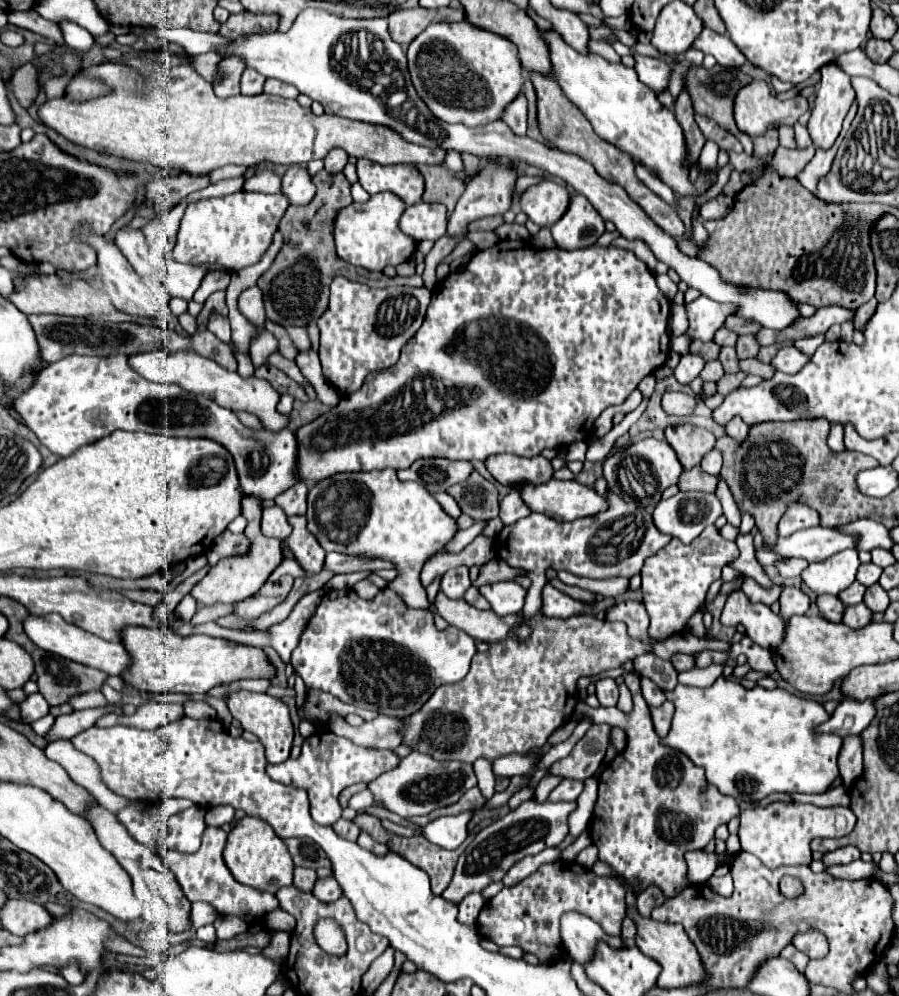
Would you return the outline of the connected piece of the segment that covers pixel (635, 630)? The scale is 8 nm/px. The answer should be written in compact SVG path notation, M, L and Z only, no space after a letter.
M626 600L622 604L616 604L614 608L608 610L608 620L622 620L628 626L628 634L632 638L650 642L650 638L646 638L648 614L646 614L646 608L640 602Z

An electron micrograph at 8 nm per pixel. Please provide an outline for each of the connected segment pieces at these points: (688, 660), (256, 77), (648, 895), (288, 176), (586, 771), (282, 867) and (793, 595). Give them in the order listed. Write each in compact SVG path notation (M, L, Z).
M674 654L672 658L670 658L670 662L672 662L672 666L678 670L678 672L684 672L684 670L692 670L694 668L694 656L690 656L690 654Z
M246 68L244 70L244 74L242 74L242 94L244 96L258 96L258 94L262 94L264 92L264 82L266 82L266 78L258 72L258 70L254 70L254 68Z
M652 886L652 888L644 890L644 892L638 896L636 906L638 906L640 914L650 916L650 912L654 910L654 906L660 906L664 900L666 900L666 898L662 898L662 892L660 892L660 890L654 890L654 886Z
M290 166L282 178L282 194L290 204L304 206L316 194L316 186L312 182L310 172L304 166Z
M594 724L586 736L574 746L572 754L554 762L550 774L574 780L586 780L596 774L600 762L606 754L606 746L610 740L610 724Z
M246 816L236 824L236 828L232 828L232 832L228 834L226 850L224 850L224 862L240 884L262 890L262 892L276 894L276 890L292 884L294 862L288 852L288 846L270 828L270 824L258 816Z
M786 586L782 592L782 598L780 598L780 616L786 620L794 614L806 614L810 604L812 604L812 600L800 588Z

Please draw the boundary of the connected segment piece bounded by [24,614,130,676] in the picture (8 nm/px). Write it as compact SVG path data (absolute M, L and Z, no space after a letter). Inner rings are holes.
M28 614L24 620L24 632L44 652L62 656L66 660L80 662L90 668L98 668L110 676L120 676L122 670L126 670L126 666L130 666L130 654L126 654L126 650L120 642L106 642L94 634L86 634L86 632L78 630L76 626L70 626L68 622L64 622L58 614L46 614L46 616Z

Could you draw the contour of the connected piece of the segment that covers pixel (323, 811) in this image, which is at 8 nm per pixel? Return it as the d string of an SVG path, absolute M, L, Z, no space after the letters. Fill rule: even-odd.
M322 730L304 738L302 752L296 760L286 760L284 764L270 764L268 774L276 778L276 782L300 786L310 796L310 814L314 822L322 826L332 826L340 816L342 808L338 804L338 794L358 782L372 782L378 774L394 770L400 762L400 756L392 750L378 750L378 748L362 748L352 744L348 738L338 738L330 730Z

